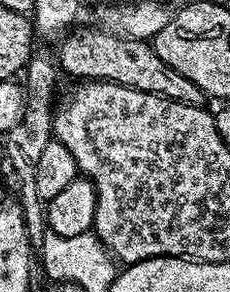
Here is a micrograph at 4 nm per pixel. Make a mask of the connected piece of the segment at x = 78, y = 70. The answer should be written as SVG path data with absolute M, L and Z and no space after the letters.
M74 27L61 44L61 56L59 52L59 68L62 73L69 76L78 76L78 81L86 80L110 80L116 84L122 84L135 90L143 90L147 94L163 96L166 100L195 104L198 106L206 103L207 97L191 78L183 78L179 70L171 70L163 58L153 49L152 43L143 40L130 40L124 36L118 36L104 27L79 28Z

